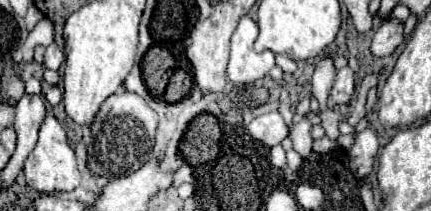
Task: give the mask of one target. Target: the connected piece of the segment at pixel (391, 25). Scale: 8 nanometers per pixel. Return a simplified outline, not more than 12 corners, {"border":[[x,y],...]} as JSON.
{"border":[[387,17],[373,35],[371,53],[391,55],[403,41],[403,21]]}

